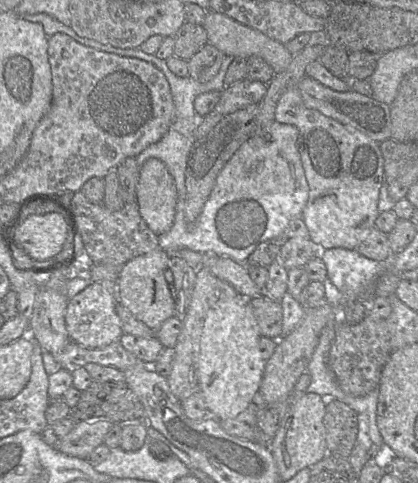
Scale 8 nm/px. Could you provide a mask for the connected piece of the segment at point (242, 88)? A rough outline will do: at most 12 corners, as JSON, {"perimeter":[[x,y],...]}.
{"perimeter":[[243,79],[225,87],[214,110],[223,116],[259,104],[268,85]]}

